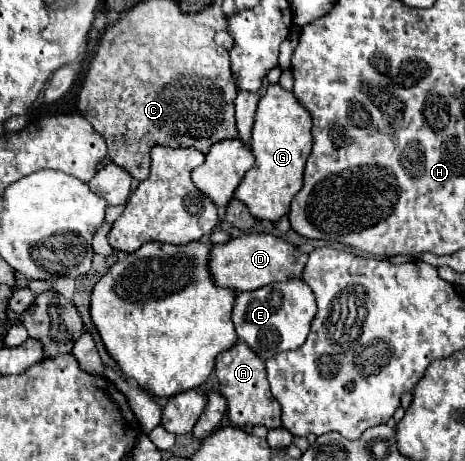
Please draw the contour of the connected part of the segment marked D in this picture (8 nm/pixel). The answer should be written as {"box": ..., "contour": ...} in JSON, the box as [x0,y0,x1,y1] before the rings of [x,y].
{"box":[210,232,306,292],"contour":[[[250,232],[226,244],[216,244],[210,252],[210,272],[214,274],[214,282],[238,292],[258,290],[270,282],[284,282],[288,278],[302,278],[304,266],[306,254],[300,254],[292,244],[278,236],[260,232]]]}

